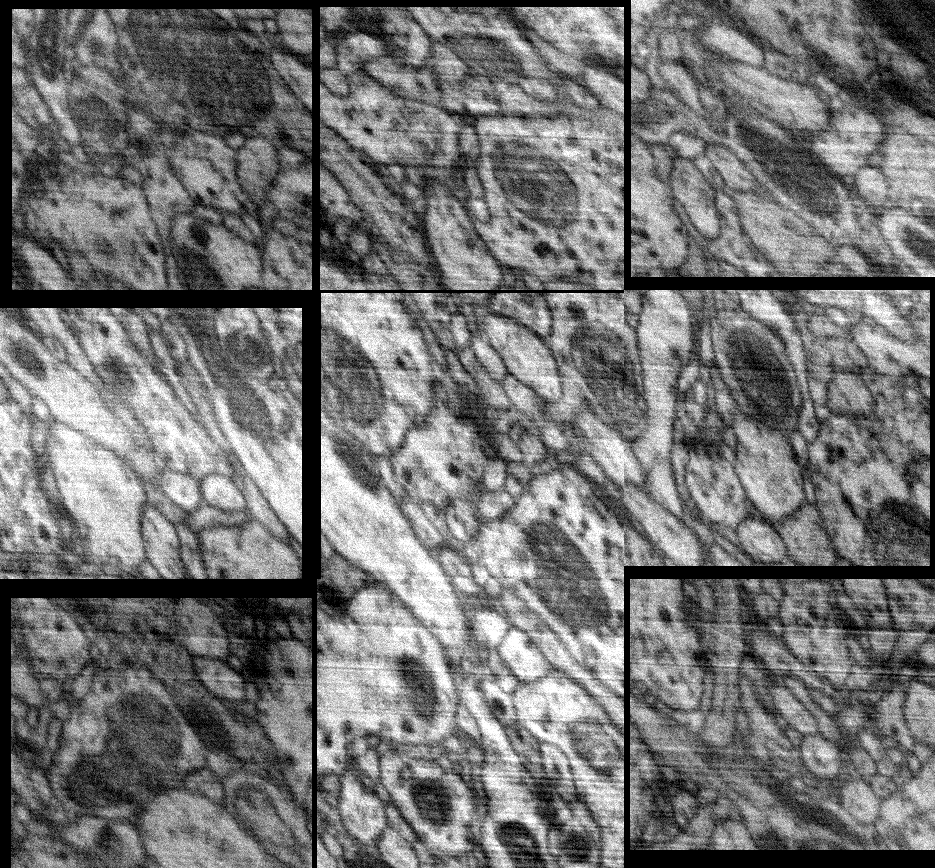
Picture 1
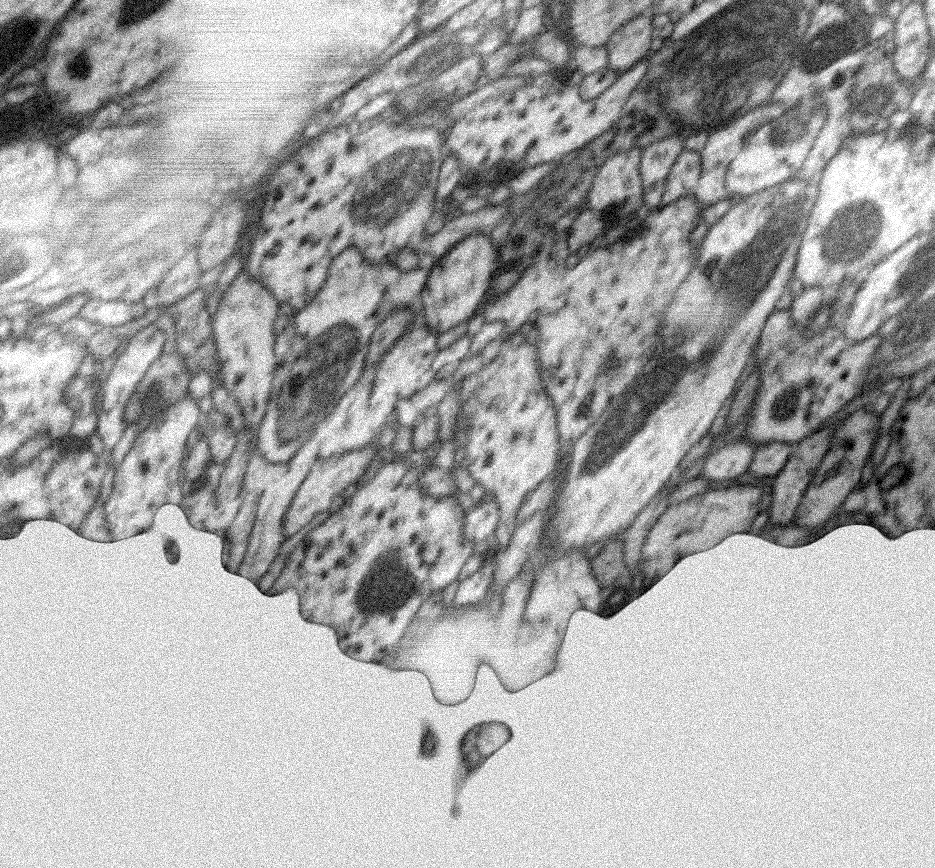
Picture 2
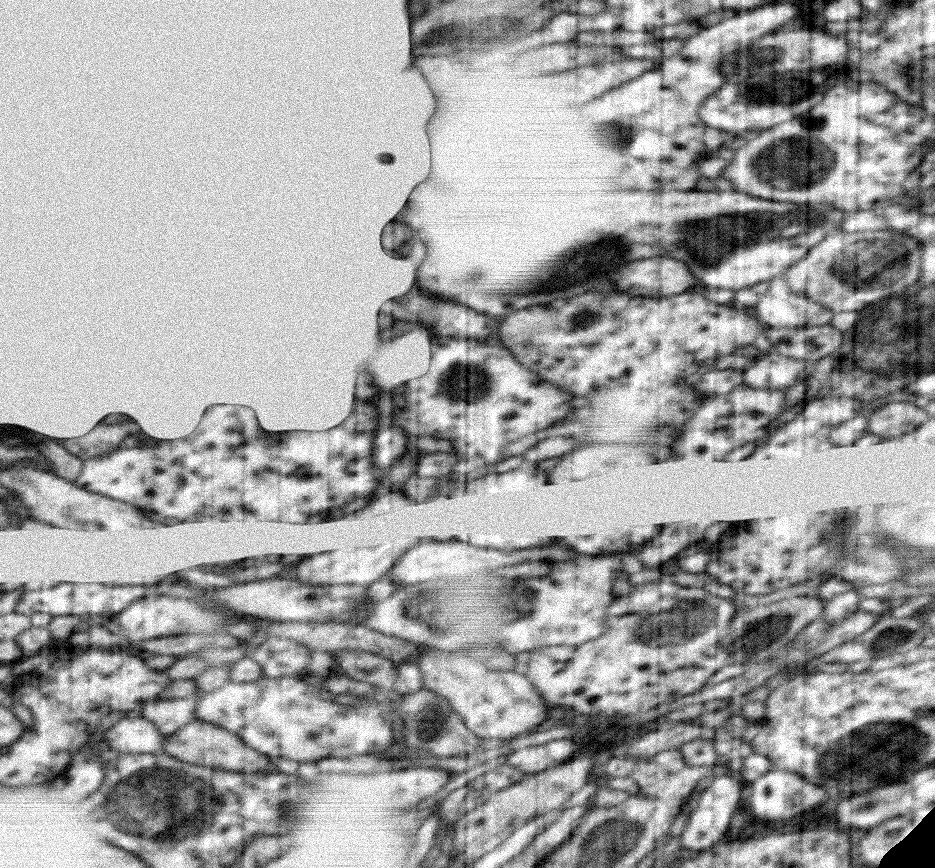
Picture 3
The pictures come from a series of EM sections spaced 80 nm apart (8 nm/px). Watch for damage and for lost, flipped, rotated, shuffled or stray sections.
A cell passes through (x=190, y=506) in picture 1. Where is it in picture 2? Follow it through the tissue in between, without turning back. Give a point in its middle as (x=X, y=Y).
(x=769, y=459)

